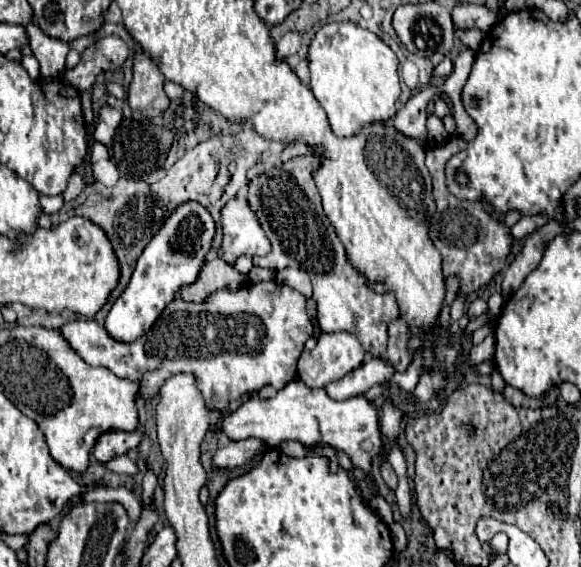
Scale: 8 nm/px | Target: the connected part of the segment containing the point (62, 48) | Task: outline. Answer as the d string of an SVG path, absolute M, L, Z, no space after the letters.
M33 22L25 26L25 32L29 38L31 52L39 62L41 78L57 80L65 72L65 56L69 52L69 44L63 40L53 40L53 38L45 36Z

